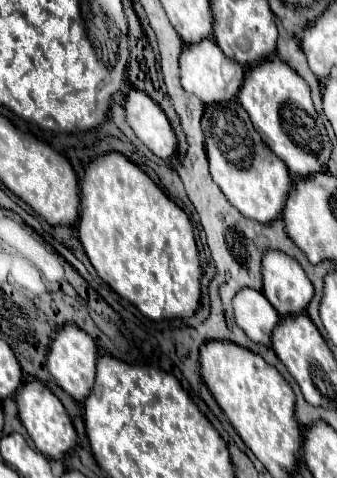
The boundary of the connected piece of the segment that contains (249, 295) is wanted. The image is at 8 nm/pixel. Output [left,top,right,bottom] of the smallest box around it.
[233,289,279,345]

